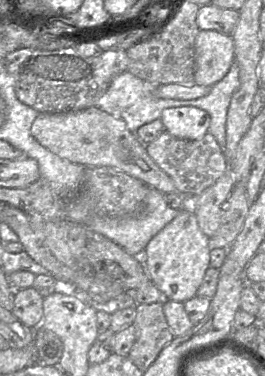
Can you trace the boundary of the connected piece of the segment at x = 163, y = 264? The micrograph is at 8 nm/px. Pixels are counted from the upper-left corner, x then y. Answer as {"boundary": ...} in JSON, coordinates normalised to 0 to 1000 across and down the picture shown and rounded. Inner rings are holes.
{"boundary":[[[687,556],[679,566],[604,612],[558,646],[525,684],[562,745],[611,779],[619,798],[694,806],[743,787],[774,726],[792,710],[796,633],[751,606],[728,559]]]}

